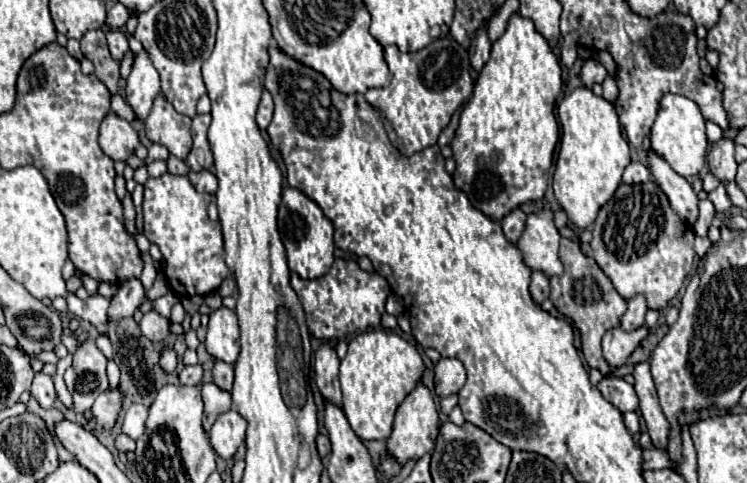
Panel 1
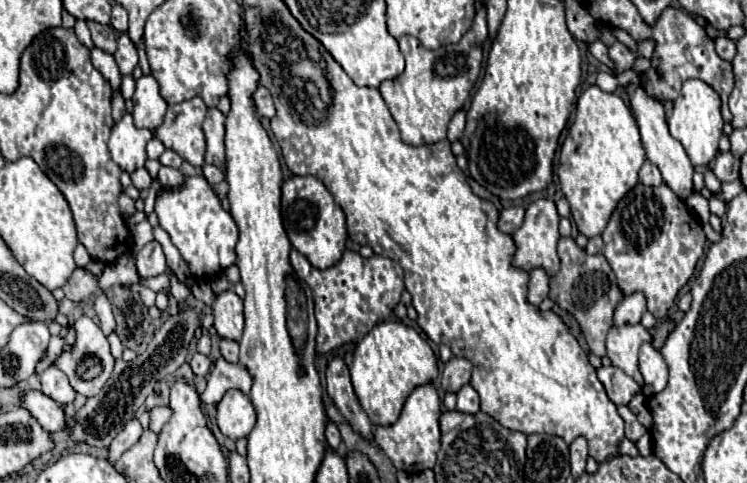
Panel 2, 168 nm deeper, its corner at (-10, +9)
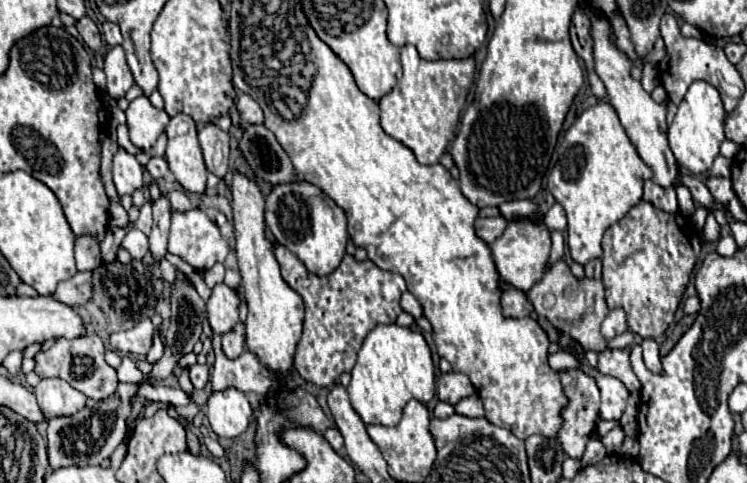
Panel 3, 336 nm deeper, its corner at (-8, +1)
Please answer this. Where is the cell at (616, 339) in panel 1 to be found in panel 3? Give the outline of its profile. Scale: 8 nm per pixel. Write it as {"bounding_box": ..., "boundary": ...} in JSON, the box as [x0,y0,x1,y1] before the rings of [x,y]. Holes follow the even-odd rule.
{"bounding_box":[596,349,640,399],"boundary":[[[606,349],[606,351],[598,353],[596,371],[602,375],[610,375],[610,377],[620,379],[626,385],[626,389],[630,391],[630,395],[634,399],[640,399],[640,381],[632,373],[626,349]]]}

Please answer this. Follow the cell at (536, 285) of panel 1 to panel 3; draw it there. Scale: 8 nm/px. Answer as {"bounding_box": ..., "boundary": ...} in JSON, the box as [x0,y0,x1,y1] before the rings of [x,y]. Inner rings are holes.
{"bounding_box":[500,287,532,319],"boundary":[[[512,287],[502,293],[500,307],[502,307],[504,317],[512,317],[512,319],[528,317],[530,311],[532,311],[532,305],[528,303],[526,295],[520,289],[512,289]]]}

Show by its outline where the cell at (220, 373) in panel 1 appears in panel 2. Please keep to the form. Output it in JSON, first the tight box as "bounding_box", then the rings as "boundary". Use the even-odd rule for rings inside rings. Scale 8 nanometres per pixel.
{"bounding_box":[220,339,238,363],"boundary":[[[222,339],[220,343],[220,351],[222,351],[222,357],[230,363],[238,363],[238,343],[236,341],[228,341],[228,339]]]}

